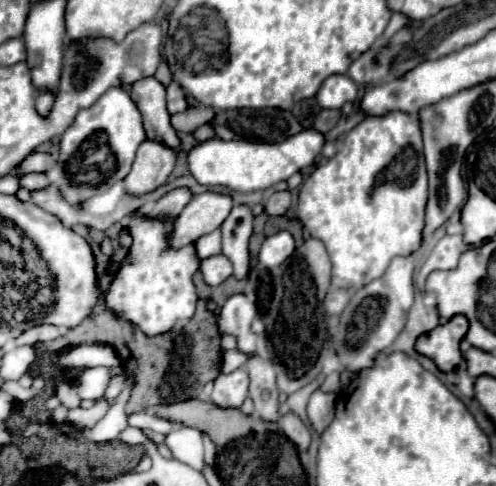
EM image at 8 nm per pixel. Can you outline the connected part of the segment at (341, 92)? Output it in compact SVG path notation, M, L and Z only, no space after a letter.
M333 75L321 83L315 99L323 109L341 109L345 103L357 99L357 85L353 85L349 75Z

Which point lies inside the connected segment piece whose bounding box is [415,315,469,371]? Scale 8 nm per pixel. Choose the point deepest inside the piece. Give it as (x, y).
(441, 344)

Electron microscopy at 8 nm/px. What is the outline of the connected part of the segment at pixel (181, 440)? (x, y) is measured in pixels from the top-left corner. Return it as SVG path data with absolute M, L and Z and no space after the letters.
M179 427L177 431L169 433L165 445L171 449L173 457L181 463L187 463L195 469L203 467L203 439L201 431L191 427Z

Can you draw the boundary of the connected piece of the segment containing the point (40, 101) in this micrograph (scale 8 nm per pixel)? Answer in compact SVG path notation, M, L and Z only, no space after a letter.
M37 91L37 113L41 113L41 117L47 117L53 109L53 93L49 91Z

